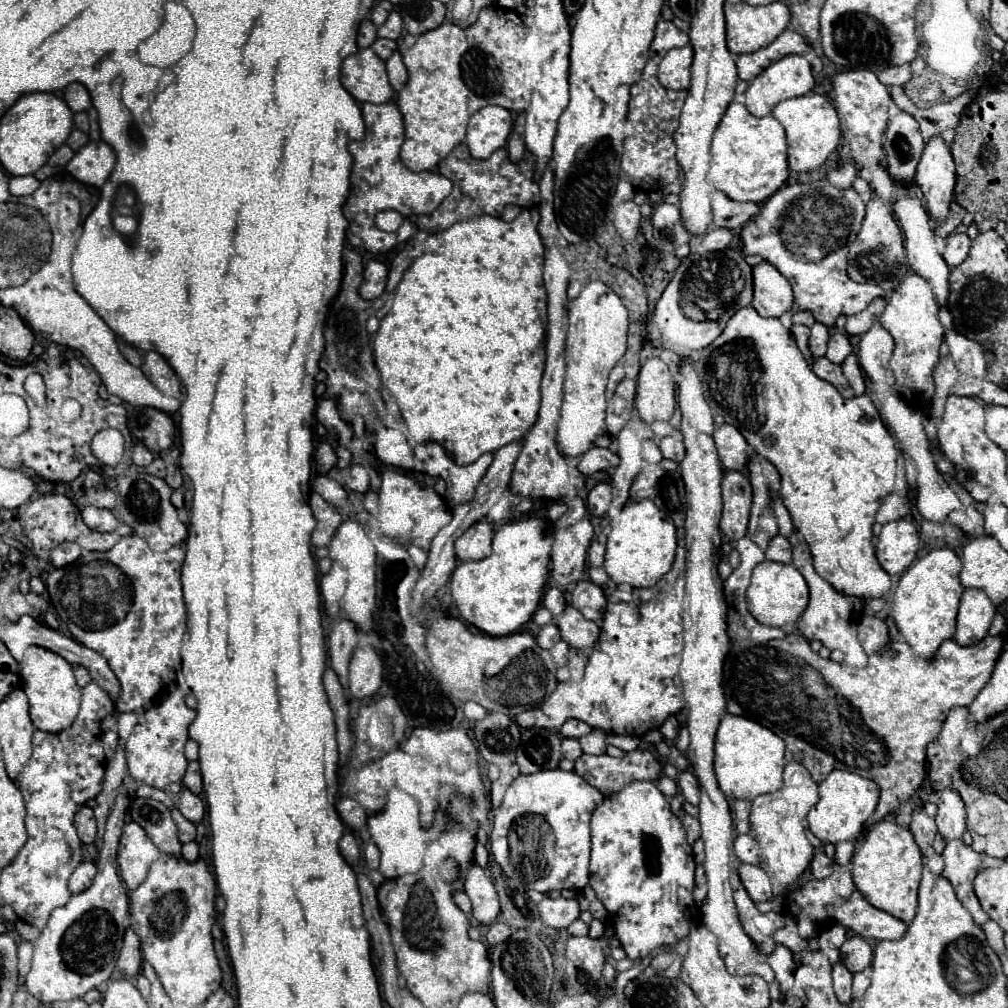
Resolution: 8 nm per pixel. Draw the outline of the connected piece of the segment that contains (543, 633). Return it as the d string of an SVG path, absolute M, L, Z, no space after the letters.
M555 623L541 625L541 629L539 629L539 633L537 633L537 643L539 643L539 647L549 649L557 639L559 639L559 631L557 631Z

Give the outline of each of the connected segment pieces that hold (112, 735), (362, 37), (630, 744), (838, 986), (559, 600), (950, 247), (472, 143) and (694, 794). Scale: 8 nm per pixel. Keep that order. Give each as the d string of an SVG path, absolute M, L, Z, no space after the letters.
M111 729L111 731L105 731L101 739L103 739L105 755L107 755L107 757L111 757L111 755L113 755L113 751L115 751L115 745L117 745L117 731L115 731L115 729Z
M365 21L359 29L359 47L365 49L365 47L371 47L377 39L377 25L371 23L371 21Z
M607 733L607 743L609 745L615 745L623 751L629 751L629 749L635 749L637 747L637 739L635 737L629 737L629 735L615 735L615 733Z
M837 965L833 969L833 991L835 991L839 1003L843 1003L843 1005L849 1005L851 999L853 999L853 995L851 995L851 979L853 979L853 975L843 965Z
M551 587L545 591L543 595L543 605L555 615L559 615L563 611L563 605L565 605L565 599L563 599L563 591L557 589L557 587Z
M955 233L947 239L945 249L943 249L943 259L949 267L955 267L959 263L965 261L967 253L969 253L969 237L965 233Z
M487 105L475 111L467 127L467 147L471 157L489 159L491 153L501 147L511 129L511 115L507 109Z
M681 771L677 783L679 783L679 791L681 791L683 797L687 799L687 803L697 805L697 803L699 803L699 781L695 779L695 773L691 773L691 771Z

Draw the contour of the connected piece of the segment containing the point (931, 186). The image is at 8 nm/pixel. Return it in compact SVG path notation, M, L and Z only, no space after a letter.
M941 135L925 141L915 181L929 201L929 213L933 217L945 217L955 187L955 159Z

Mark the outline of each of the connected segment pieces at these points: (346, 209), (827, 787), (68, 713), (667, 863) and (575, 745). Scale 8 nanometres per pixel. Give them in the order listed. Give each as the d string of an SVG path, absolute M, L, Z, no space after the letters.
M393 101L383 103L383 105L361 103L361 115L365 121L365 137L359 141L351 141L349 145L349 153L353 155L353 167L349 175L349 193L341 209L343 209L343 215L349 219L348 243L359 249L365 249L373 255L379 255L411 239L415 231L413 227L407 227L407 229L403 227L399 231L379 229L373 221L379 209L397 209L401 213L409 213L409 211L429 213L437 209L441 201L451 193L453 183L451 179L431 173L431 171L415 173L403 163L399 149L405 141L405 123L403 123L403 113L397 103Z
M835 769L819 783L819 801L813 805L813 809L807 813L809 829L825 843L839 843L857 839L861 833L863 821L875 811L879 801L879 787L861 775Z
M31 647L25 655L21 673L25 679L25 693L27 693L29 705L31 705L29 715L31 715L31 721L35 723L35 727L41 731L47 731L47 733L59 733L59 731L65 731L67 727L71 727L71 723L79 715L81 695L83 695L83 689L75 681L73 667L63 657L47 651L47 649Z
M631 781L625 787L607 793L591 817L591 879L589 885L613 921L615 937L625 955L633 961L645 959L657 945L673 945L691 931L695 859L687 843L683 823L673 815L667 797L655 781Z
M565 737L565 739L563 739L563 757L575 761L575 759L579 759L581 755L583 755L583 749L581 749L579 741L573 739L573 737Z

